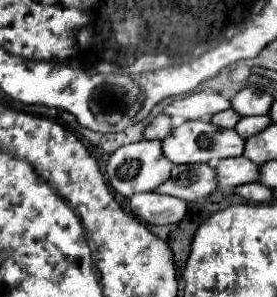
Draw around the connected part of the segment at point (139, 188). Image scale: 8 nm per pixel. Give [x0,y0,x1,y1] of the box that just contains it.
[106,140,174,198]

